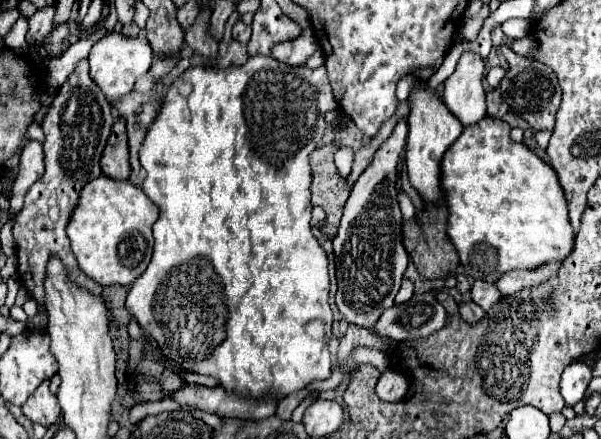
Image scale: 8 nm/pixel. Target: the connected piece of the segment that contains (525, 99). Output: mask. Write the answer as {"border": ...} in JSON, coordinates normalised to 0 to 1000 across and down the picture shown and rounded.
{"border":[[[835,105],[832,109],[835,128],[845,137],[845,159],[832,187],[832,205],[835,205],[835,223],[839,232],[849,241],[849,251],[875,273],[882,282],[882,292],[889,296],[922,296],[922,264],[928,255],[928,241],[932,241],[932,223],[935,223],[935,205],[928,196],[928,182],[922,173],[922,164],[899,146],[899,141],[889,141],[882,132],[872,132],[872,128],[862,128],[855,123],[845,105]]]}

